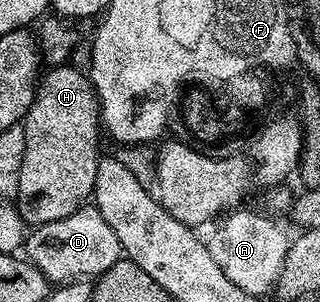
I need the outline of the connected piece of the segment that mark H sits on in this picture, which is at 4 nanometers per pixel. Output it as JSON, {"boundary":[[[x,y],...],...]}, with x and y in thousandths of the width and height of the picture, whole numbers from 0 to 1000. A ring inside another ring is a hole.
{"boundary":[[[219,209],[147,225],[128,245],[106,298],[106,338],[94,344],[75,397],[75,540],[63,540],[63,619],[50,675],[56,709],[84,748],[116,752],[225,712],[284,662],[300,606],[306,427],[313,440],[313,364],[294,318],[294,281],[266,238],[228,228]]]}

